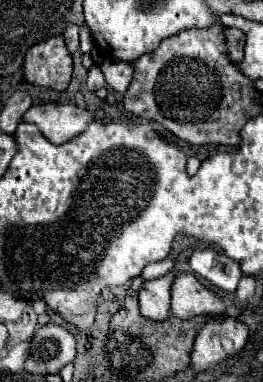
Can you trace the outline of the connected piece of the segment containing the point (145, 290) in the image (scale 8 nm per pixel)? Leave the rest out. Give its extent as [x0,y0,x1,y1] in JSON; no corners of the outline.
[139,272,175,322]

